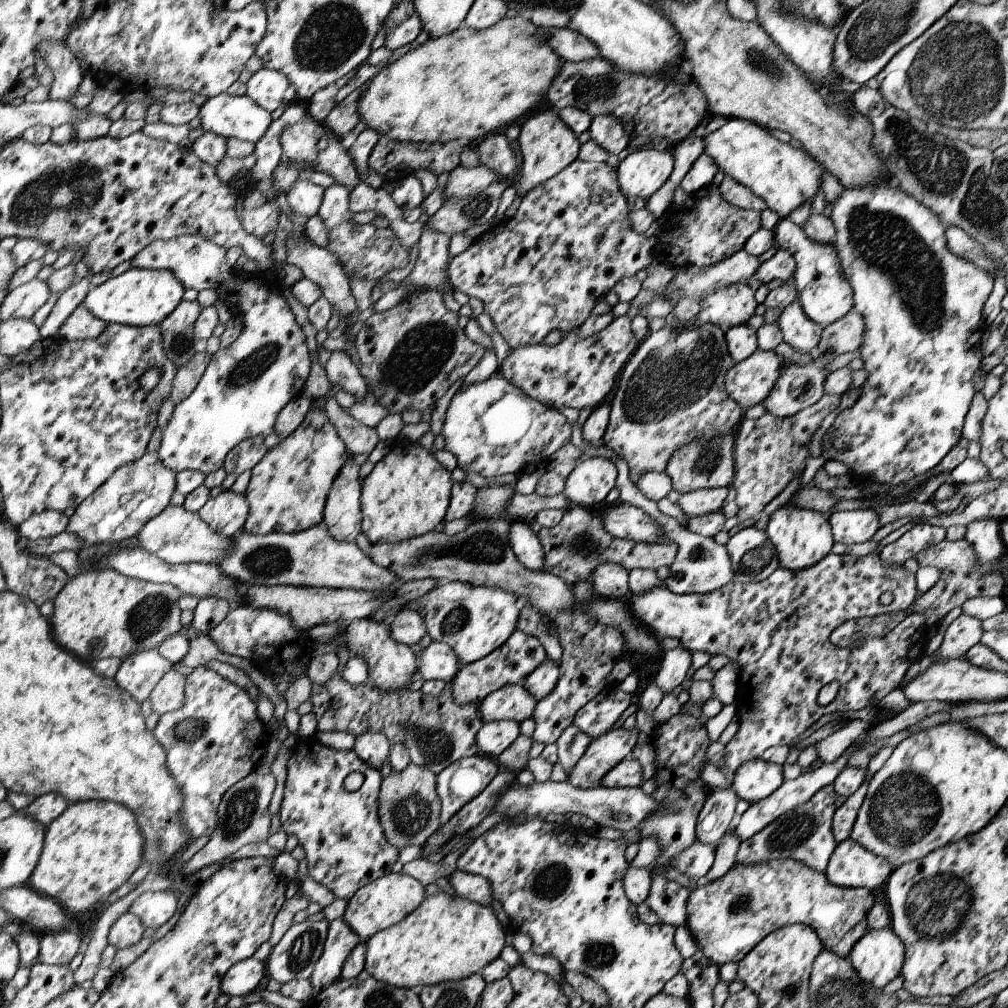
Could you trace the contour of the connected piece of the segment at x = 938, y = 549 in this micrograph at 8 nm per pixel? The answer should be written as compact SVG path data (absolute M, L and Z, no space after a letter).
M944 540L936 546L926 548L913 557L922 565L932 565L940 570L940 580L934 584L931 590L920 595L914 606L910 608L910 612L918 612L926 616L926 624L930 627L937 626L946 615L954 608L962 607L964 602L978 597L1001 597L1003 596L1006 582L1002 580L1002 576L998 574L988 574L988 578L984 578L984 574L980 576L974 568L974 564L978 562L974 548L965 540L956 540L956 542L948 542Z

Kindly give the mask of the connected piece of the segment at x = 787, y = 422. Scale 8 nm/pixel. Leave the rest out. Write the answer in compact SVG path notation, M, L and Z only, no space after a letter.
M825 394L813 406L804 408L800 412L796 412L790 418L778 418L774 414L766 413L758 420L748 420L743 418L738 425L736 442L734 442L734 450L732 451L732 462L735 465L734 481L731 487L736 489L735 502L738 504L739 513L738 524L744 524L746 520L758 521L767 509L767 505L780 497L781 492L785 490L788 484L796 477L802 476L807 464L807 459L810 458L810 443L812 438L820 428L823 420L832 413L840 405L841 396L838 394Z

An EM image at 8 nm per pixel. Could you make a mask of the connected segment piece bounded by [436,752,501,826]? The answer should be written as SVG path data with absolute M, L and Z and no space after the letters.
M479 752L456 760L436 775L436 791L441 801L440 826L481 794L500 770L496 758Z

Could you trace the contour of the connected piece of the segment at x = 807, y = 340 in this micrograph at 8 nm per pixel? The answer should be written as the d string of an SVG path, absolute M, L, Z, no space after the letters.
M798 300L784 309L777 321L783 342L790 344L795 352L814 353L821 340L822 327L806 316Z

